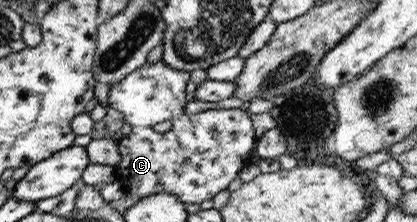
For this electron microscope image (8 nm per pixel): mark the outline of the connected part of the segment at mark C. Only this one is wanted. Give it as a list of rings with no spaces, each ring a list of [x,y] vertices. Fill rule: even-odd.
[[[162,60],[155,64],[143,64],[134,72],[126,75],[120,82],[110,86],[105,106],[119,110],[125,122],[131,124],[131,133],[118,141],[121,160],[115,166],[115,172],[126,189],[129,202],[135,204],[147,196],[169,192],[175,194],[183,204],[201,204],[211,200],[221,190],[225,190],[245,166],[251,164],[251,150],[255,146],[255,128],[249,114],[241,109],[215,109],[200,111],[195,114],[185,112],[188,96],[186,88],[190,73],[174,70]],[[171,122],[166,132],[156,132],[154,124]]]

